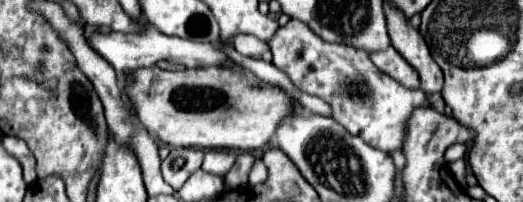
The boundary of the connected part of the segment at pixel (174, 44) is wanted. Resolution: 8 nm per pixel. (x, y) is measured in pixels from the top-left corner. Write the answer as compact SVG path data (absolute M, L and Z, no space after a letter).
M154 27L146 29L146 33L118 33L118 31L112 31L108 35L94 33L88 37L88 43L118 73L128 73L128 71L134 71L140 67L152 67L160 59L166 59L172 63L184 63L186 67L196 67L196 69L210 67L210 65L226 65L226 55L222 51L218 51L214 45L194 43L192 39L178 39L172 35L162 35Z

